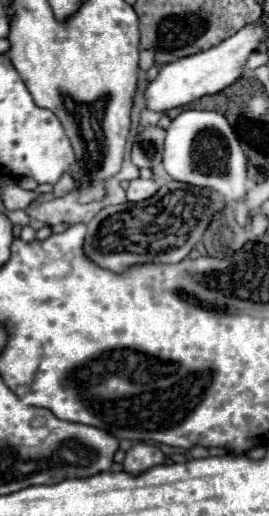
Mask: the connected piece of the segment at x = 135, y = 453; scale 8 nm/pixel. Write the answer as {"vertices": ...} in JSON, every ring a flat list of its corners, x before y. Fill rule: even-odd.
{"vertices":[[135,443,129,451,127,451,127,457,123,461,123,467,127,473,143,473,159,463,163,463,163,453,159,447,155,445,147,445,147,443]]}

